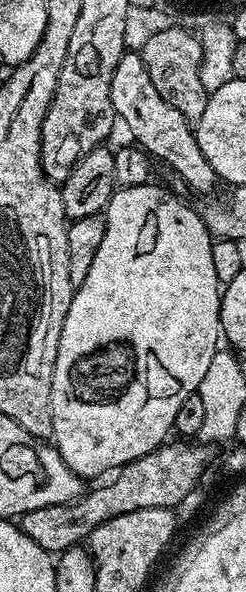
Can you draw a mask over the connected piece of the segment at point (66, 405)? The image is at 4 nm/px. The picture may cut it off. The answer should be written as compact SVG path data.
M151 181L144 185L118 187L115 190L104 212L106 216L104 241L100 241L100 249L96 249L96 258L88 268L88 277L84 277L84 285L75 290L68 305L68 317L64 317L64 325L60 329L56 365L52 373L52 429L54 430L52 446L60 453L60 457L64 457L64 465L68 465L68 469L72 469L72 473L76 473L84 481L90 481L97 475L109 476L121 469L124 464L152 453L167 442L169 435L166 434L174 431L176 412L180 409L181 403L189 395L197 392L213 355L220 350L222 292L212 262L214 239L197 210L193 211L184 200L177 199L166 187L157 187L156 183Z

